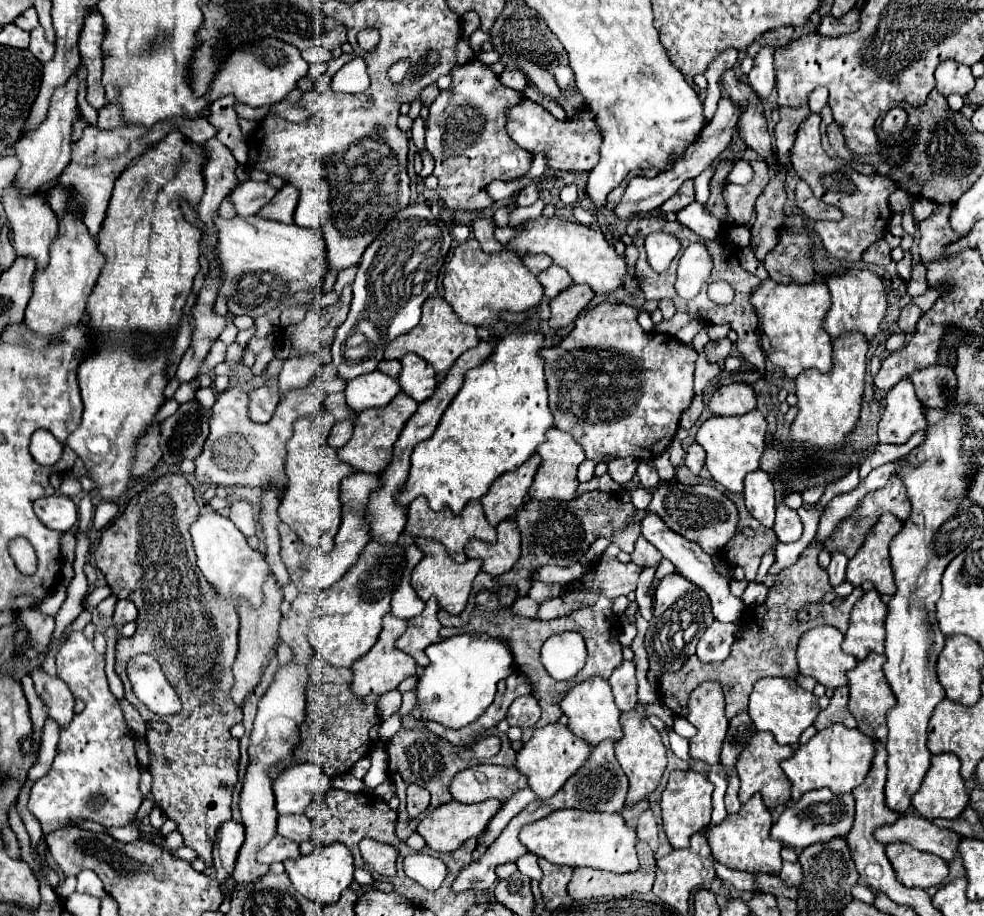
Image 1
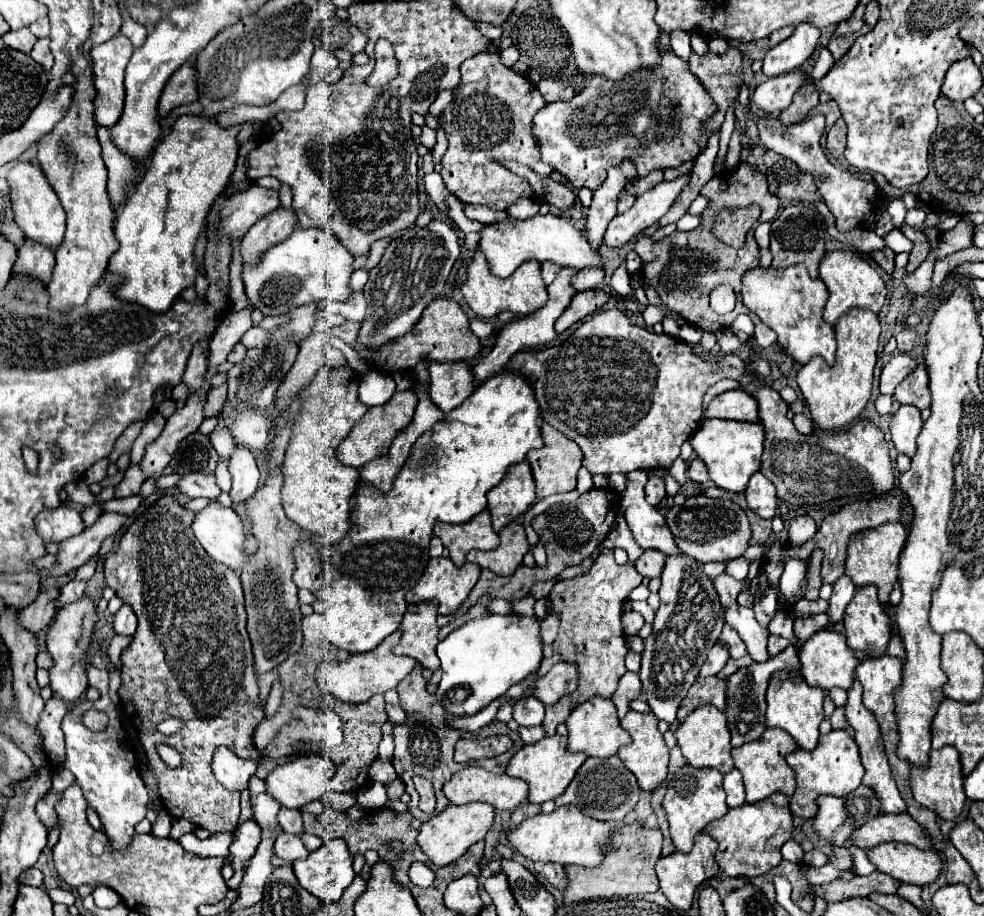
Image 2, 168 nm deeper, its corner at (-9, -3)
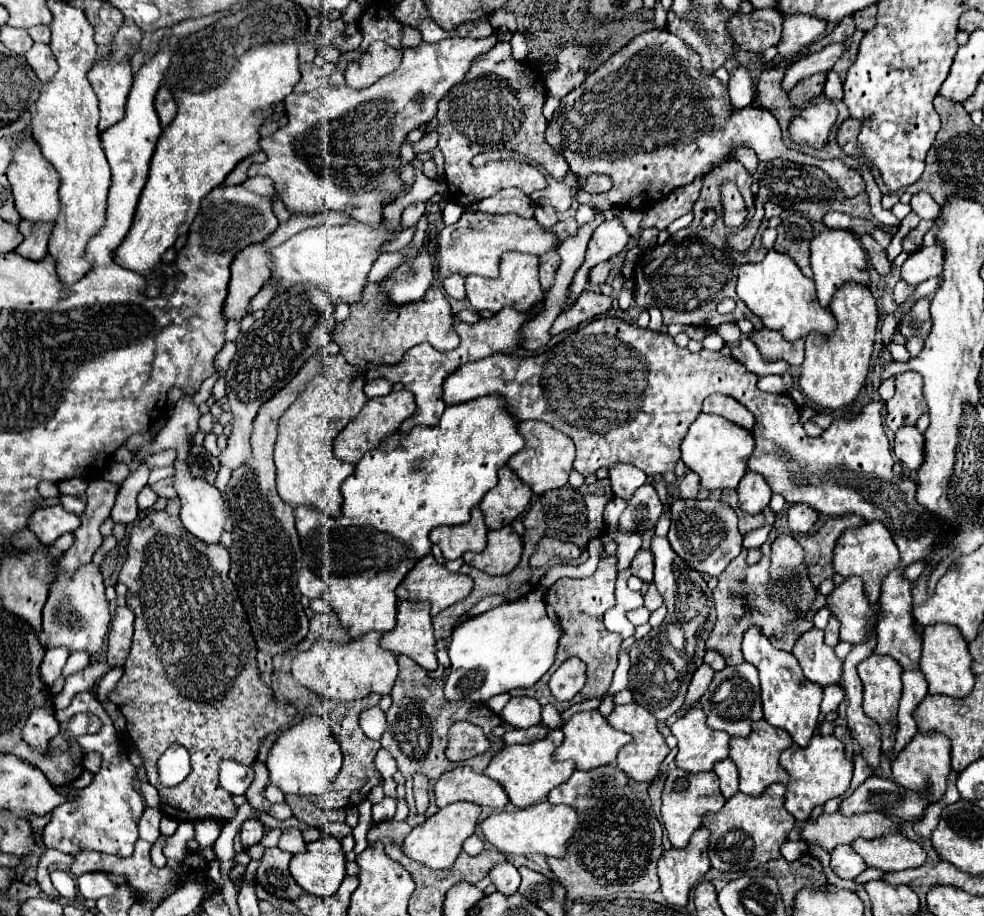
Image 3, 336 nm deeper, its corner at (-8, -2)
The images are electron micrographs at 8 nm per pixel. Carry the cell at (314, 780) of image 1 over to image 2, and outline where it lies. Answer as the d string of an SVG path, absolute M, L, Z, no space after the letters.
M300 754L290 762L284 762L276 766L266 782L266 794L272 794L276 802L280 802L286 808L302 808L308 802L322 800L328 794L328 780L334 776L334 764L328 756L322 754Z

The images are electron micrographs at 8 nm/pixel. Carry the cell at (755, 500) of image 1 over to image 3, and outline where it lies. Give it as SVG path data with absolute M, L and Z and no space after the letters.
M749 471L739 487L737 487L737 495L739 495L739 509L751 515L763 513L769 507L771 501L771 487L767 485L767 481L763 479L763 475Z

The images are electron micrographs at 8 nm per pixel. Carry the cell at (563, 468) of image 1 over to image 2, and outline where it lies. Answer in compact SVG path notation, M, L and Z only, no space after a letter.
M546 422L540 424L542 428L542 440L544 440L544 448L538 450L530 450L526 454L526 462L532 466L532 476L536 482L536 496L538 498L546 498L550 494L558 494L558 492L570 492L576 488L576 474L582 466L582 452L580 446L572 440L568 440L564 434L560 434L556 428L548 426Z

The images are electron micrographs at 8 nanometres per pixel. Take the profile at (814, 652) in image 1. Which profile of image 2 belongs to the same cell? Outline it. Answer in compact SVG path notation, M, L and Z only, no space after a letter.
M834 630L816 632L798 650L798 658L802 664L802 676L810 686L820 686L822 690L830 690L836 686L842 690L848 690L852 686L852 678L854 678L854 670L858 666L858 660L854 658L854 652L848 648L844 634L834 632Z

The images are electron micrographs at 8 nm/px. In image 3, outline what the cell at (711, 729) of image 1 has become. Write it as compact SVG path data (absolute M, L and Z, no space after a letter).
M689 709L685 717L677 719L671 727L671 733L677 737L677 757L675 763L677 767L689 771L689 773L699 773L699 771L711 771L717 761L723 761L729 757L729 739L731 735L723 731L715 731L707 725L707 715L703 709Z

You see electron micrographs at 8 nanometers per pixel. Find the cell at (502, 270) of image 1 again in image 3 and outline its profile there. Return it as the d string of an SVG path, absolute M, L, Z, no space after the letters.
M505 253L503 261L499 265L499 277L497 279L487 279L479 275L469 275L465 279L465 289L467 289L467 299L473 305L475 311L501 311L503 307L513 307L517 311L529 311L537 303L543 301L543 291L539 285L539 275L537 275L537 265L539 257L535 255L525 255L525 253Z

